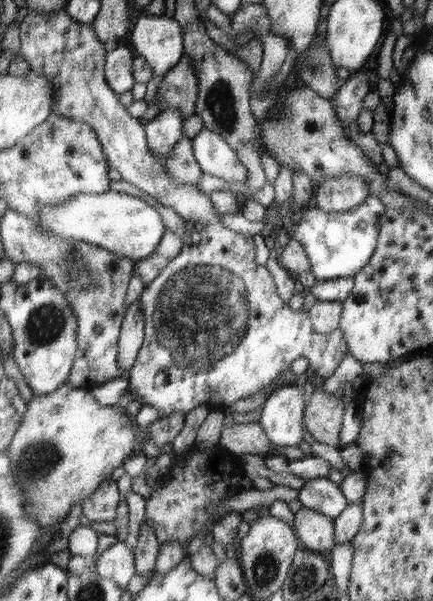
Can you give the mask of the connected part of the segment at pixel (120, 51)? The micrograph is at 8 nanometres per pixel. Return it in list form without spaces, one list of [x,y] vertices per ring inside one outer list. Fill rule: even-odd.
[[[110,45],[105,55],[105,77],[114,93],[131,91],[134,84],[134,51],[126,45]]]

